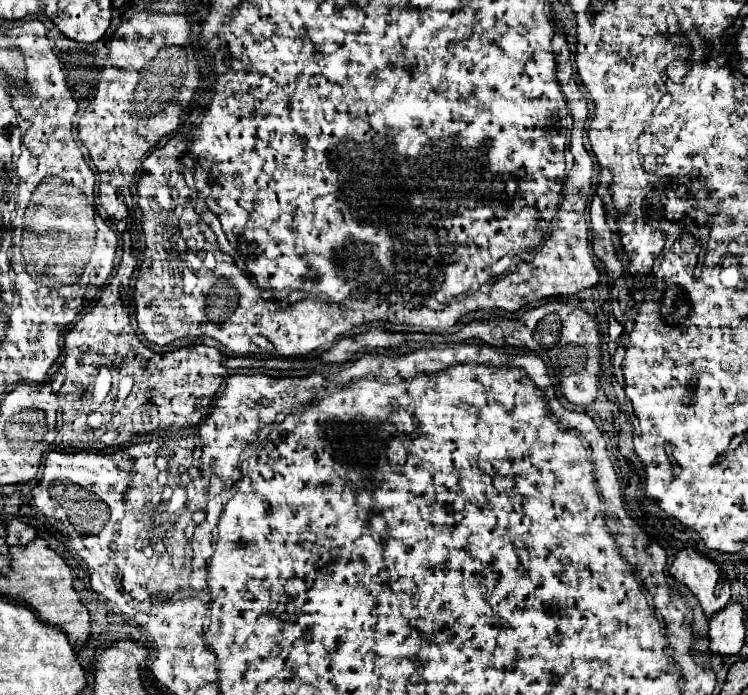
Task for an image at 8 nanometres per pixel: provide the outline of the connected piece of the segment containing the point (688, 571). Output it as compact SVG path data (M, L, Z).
M679 551L673 565L669 567L669 573L699 599L699 605L705 611L707 619L727 607L731 599L731 587L727 579L719 575L717 563L707 559L699 551Z

